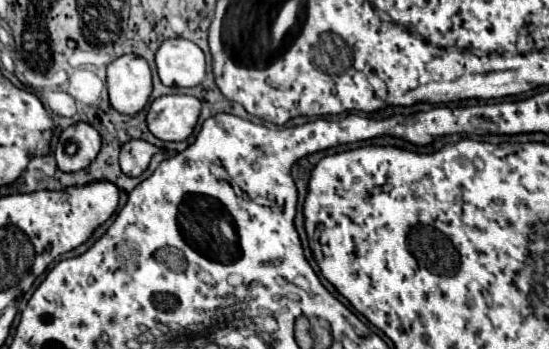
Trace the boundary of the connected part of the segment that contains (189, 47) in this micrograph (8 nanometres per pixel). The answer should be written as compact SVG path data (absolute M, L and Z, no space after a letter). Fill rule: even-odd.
M185 38L165 40L157 50L155 62L165 86L193 88L205 78L205 56L197 44Z

